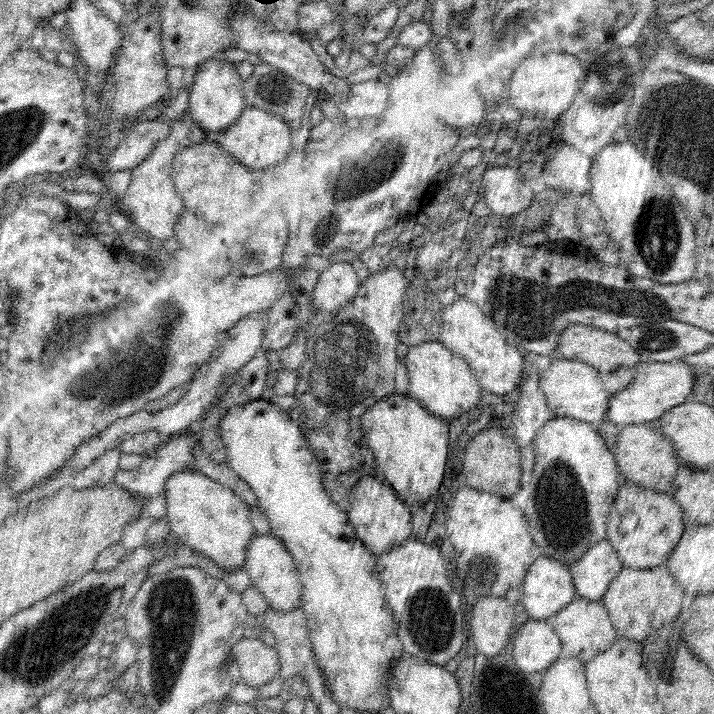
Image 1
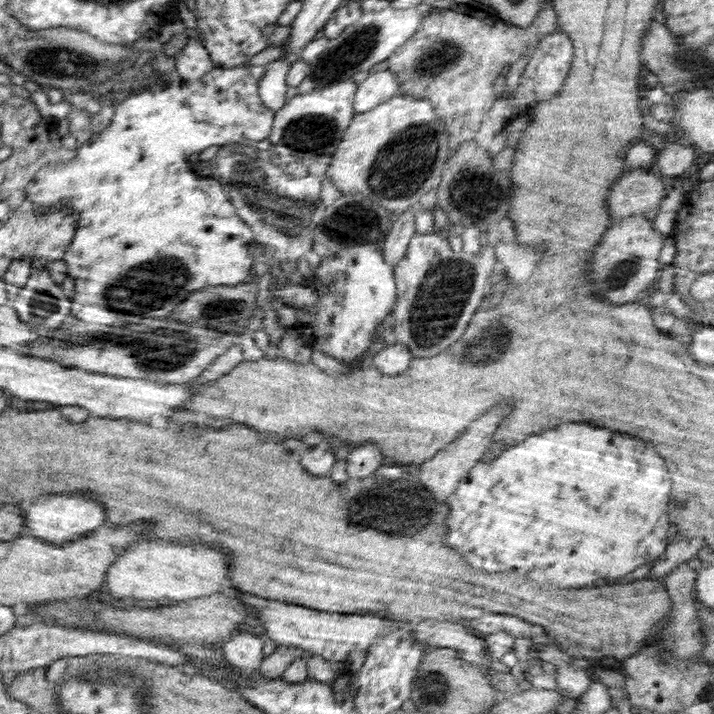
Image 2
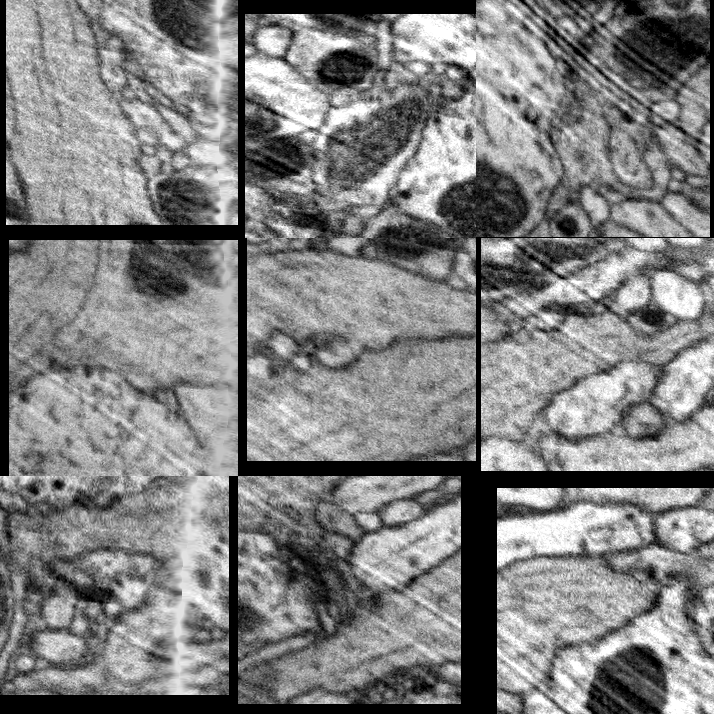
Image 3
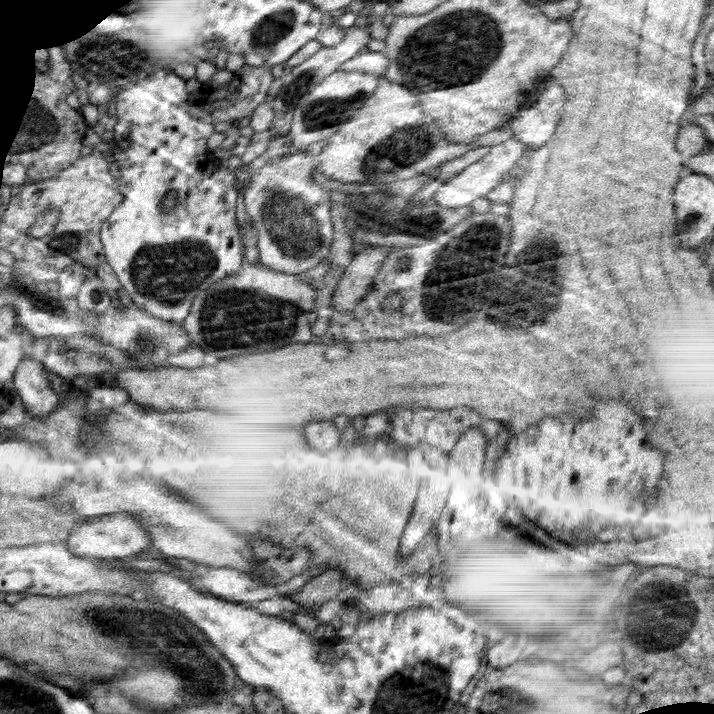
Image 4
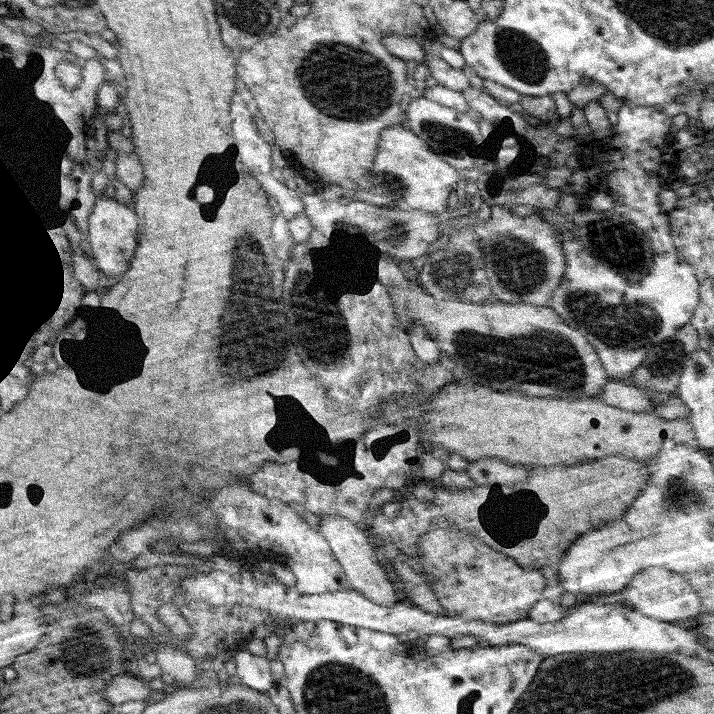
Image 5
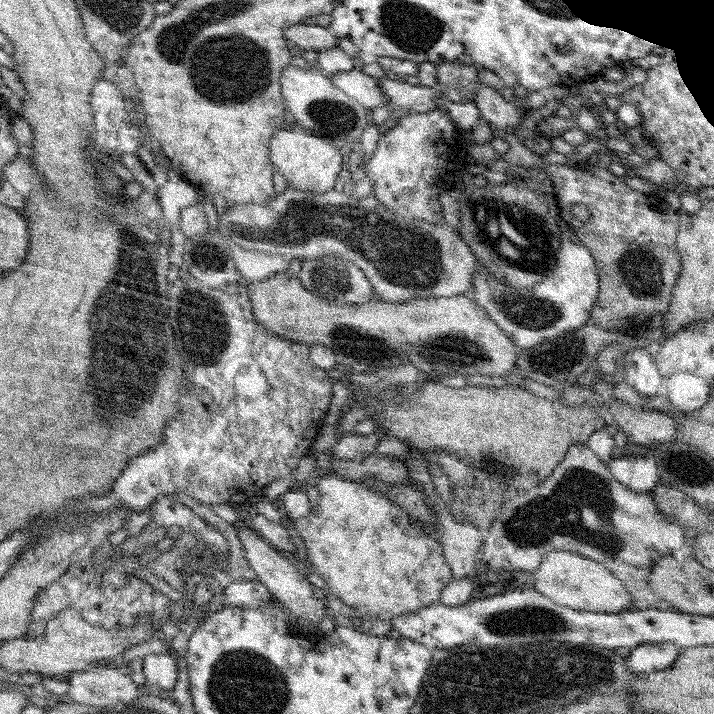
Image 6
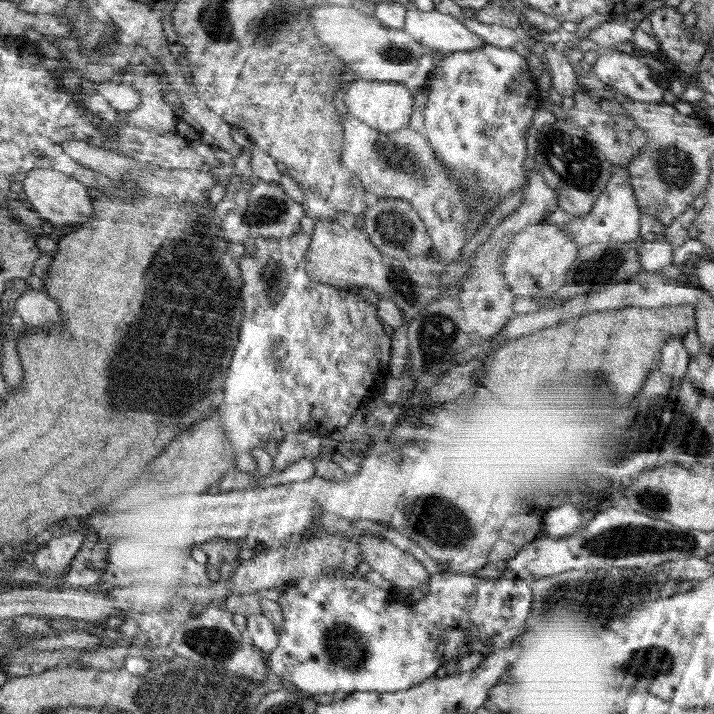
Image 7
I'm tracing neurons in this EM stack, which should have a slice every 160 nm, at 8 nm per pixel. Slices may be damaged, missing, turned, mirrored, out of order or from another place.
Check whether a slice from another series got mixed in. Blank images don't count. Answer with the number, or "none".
1

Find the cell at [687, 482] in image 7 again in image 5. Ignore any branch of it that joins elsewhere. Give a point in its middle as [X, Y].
[659, 593]

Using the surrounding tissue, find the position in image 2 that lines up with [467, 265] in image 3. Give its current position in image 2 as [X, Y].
[170, 359]

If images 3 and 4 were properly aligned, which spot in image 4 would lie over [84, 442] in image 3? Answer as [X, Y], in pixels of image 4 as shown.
[583, 471]

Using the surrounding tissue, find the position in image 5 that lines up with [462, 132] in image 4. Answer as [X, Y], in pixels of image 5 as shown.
[326, 163]

